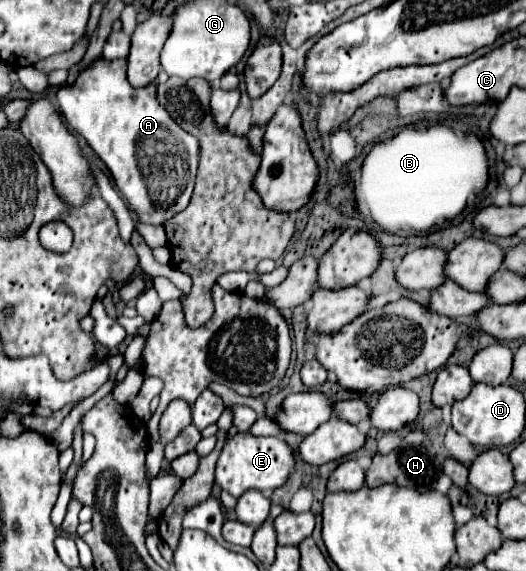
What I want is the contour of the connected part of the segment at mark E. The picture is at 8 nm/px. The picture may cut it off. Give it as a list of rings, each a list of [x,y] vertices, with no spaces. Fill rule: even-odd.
[[[236,433],[222,449],[220,459],[216,463],[216,485],[228,491],[232,497],[240,497],[248,489],[278,489],[286,483],[288,475],[294,467],[292,449],[278,437],[262,437],[256,439],[248,433]]]

